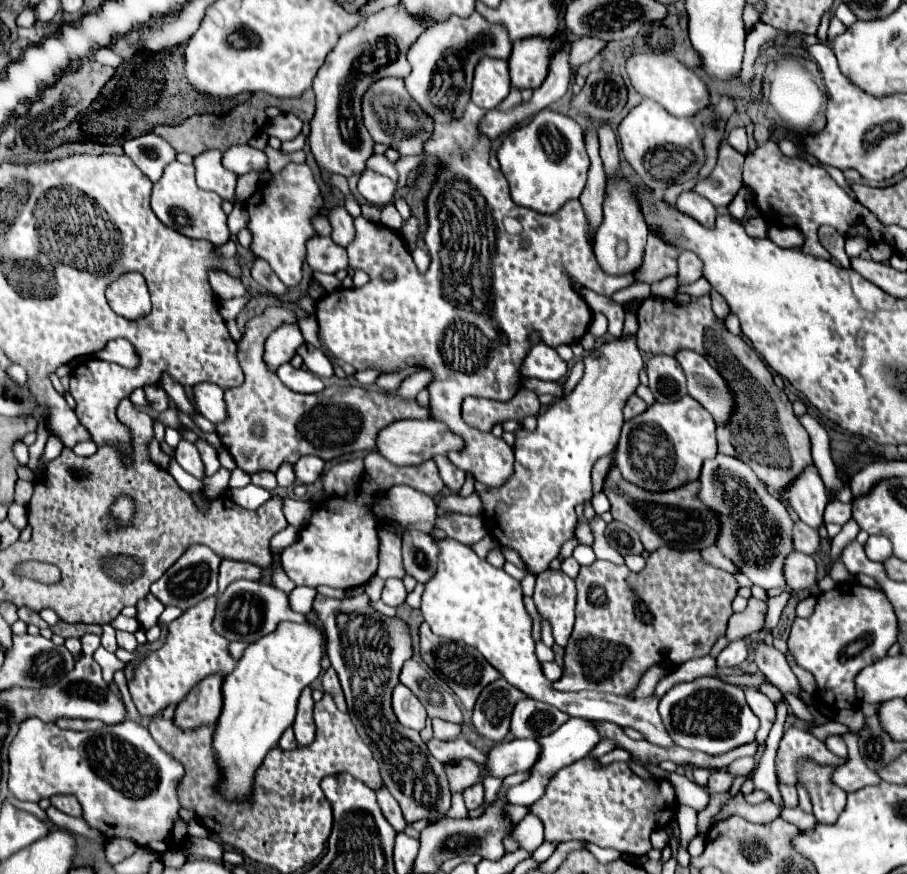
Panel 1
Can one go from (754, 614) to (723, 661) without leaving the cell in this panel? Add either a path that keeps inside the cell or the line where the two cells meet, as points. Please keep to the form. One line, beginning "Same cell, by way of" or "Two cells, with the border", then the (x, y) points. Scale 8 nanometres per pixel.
Two cells, with the border (715, 659), (728, 644), (739, 640), (741, 637), (752, 636)

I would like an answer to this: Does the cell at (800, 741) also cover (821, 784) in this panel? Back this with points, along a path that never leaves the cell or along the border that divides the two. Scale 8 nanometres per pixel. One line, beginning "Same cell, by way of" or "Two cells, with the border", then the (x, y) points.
Two cells, with the border (799, 783), (799, 767), (803, 761), (810, 761), (819, 764), (820, 766), (829, 766), (835, 769)

